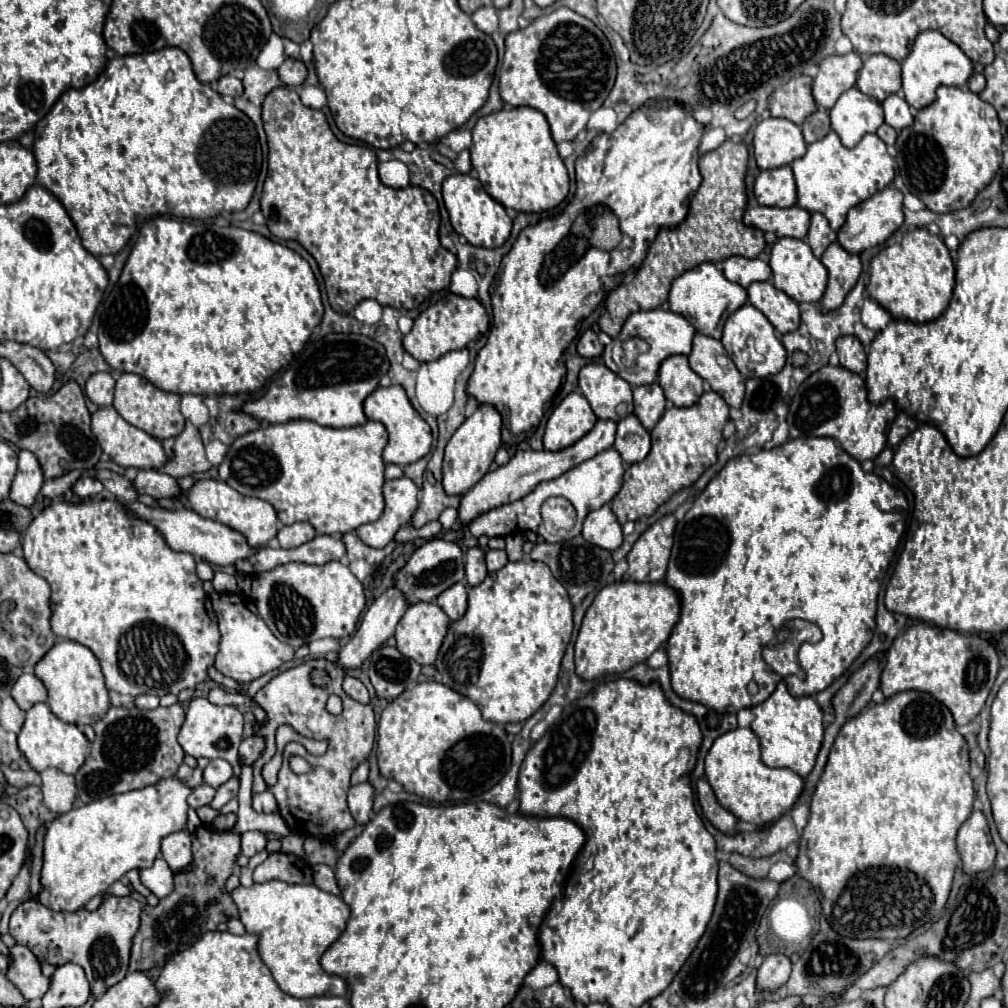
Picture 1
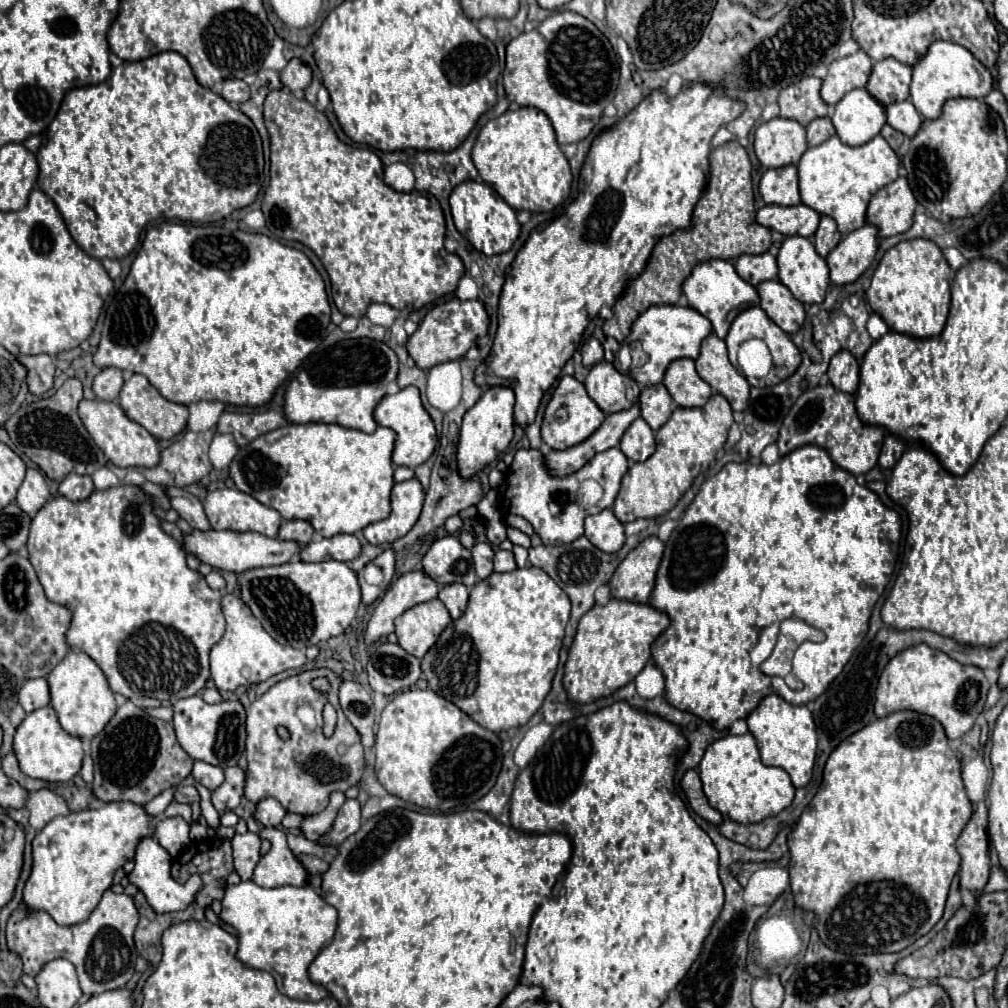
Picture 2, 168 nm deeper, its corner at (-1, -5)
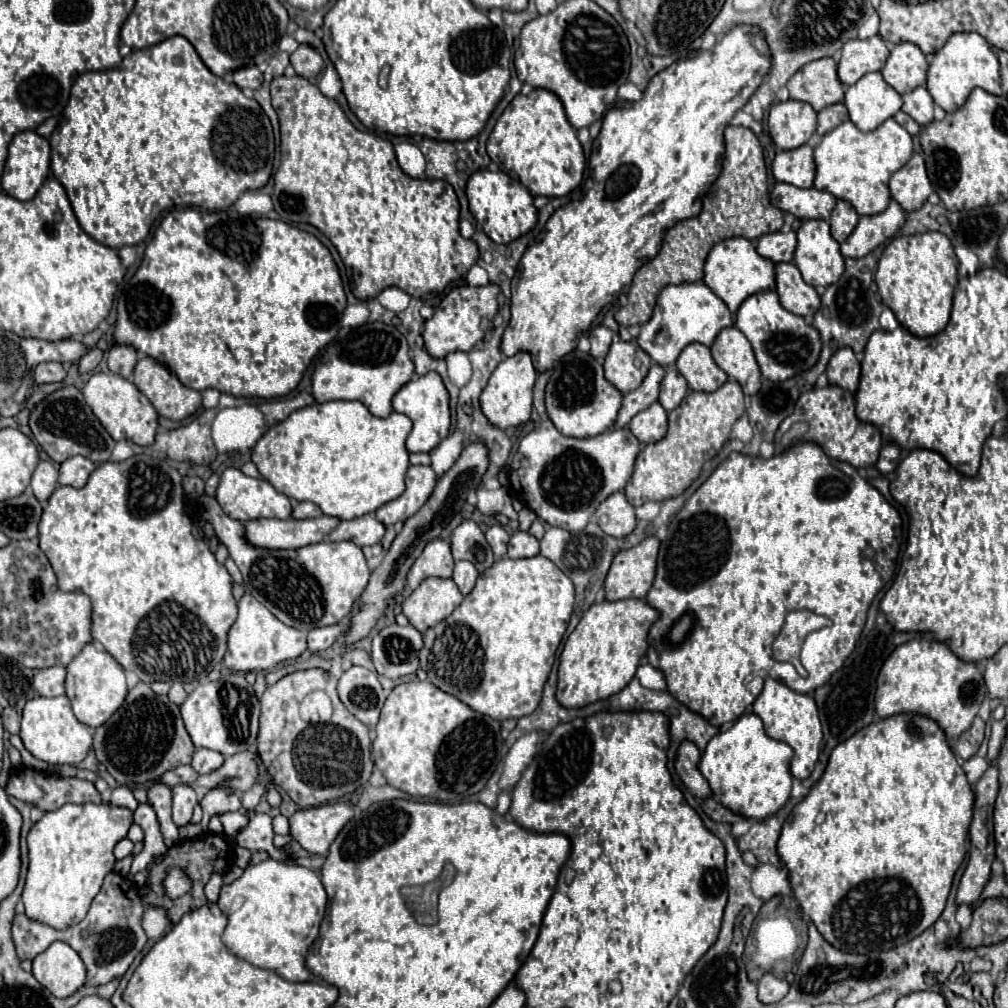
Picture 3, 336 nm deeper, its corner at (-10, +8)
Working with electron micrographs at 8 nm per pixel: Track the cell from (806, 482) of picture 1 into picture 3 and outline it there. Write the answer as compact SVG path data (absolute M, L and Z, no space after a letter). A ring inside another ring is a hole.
M796 443L790 449L786 449L784 453L774 455L770 459L750 457L744 453L730 453L716 467L716 471L692 493L692 497L684 503L684 507L674 515L674 519L668 525L668 531L670 531L670 535L660 545L654 585L646 595L646 603L660 613L658 621L654 621L648 631L646 657L652 667L662 671L662 675L668 683L668 693L674 699L678 699L690 711L702 715L714 727L720 727L724 723L736 721L744 713L744 709L754 703L754 699L762 691L764 677L778 679L780 683L786 683L792 691L798 691L798 693L812 693L814 689L818 689L830 681L834 671L838 671L842 667L842 663L848 659L848 655L854 651L856 641L864 629L866 613L868 613L872 599L890 581L890 577L894 573L894 565L896 565L896 557L898 557L900 541L902 541L902 519L900 519L898 511L866 479L862 479L852 465L828 457L816 443ZM866 547L874 549L872 559L862 557L862 551ZM796 609L808 609L808 611L812 611L816 615L824 615L832 621L830 629L820 629L820 631L810 633L802 645L802 665L808 671L806 679L802 679L790 663L780 663L772 657L772 643L774 643L778 631L782 629L784 617Z

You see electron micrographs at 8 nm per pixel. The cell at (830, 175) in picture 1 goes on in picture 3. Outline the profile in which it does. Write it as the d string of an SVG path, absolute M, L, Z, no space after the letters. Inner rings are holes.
M886 119L874 131L860 131L852 121L838 125L826 133L814 149L816 179L814 187L832 193L836 199L850 201L858 215L882 213L890 203L888 179L894 171L904 167L912 157L912 137L894 119Z

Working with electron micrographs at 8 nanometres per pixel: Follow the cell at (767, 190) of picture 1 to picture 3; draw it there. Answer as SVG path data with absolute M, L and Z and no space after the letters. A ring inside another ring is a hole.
M808 145L790 151L778 151L772 163L772 173L776 181L784 181L796 187L812 187L816 165L814 151Z

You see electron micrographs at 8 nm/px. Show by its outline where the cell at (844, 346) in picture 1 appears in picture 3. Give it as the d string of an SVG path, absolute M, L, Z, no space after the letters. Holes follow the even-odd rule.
M842 347L832 355L826 375L828 375L830 385L842 387L844 391L850 391L850 393L856 393L858 381L860 381L860 363L856 361L850 347Z

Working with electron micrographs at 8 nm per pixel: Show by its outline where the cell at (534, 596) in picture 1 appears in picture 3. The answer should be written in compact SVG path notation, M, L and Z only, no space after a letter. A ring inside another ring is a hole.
M542 555L530 559L502 557L480 573L474 589L448 617L422 633L424 645L418 651L420 669L426 671L432 685L454 695L480 715L488 715L496 721L526 717L538 707L542 687L554 665L556 649L566 633L572 607L574 585L550 559Z

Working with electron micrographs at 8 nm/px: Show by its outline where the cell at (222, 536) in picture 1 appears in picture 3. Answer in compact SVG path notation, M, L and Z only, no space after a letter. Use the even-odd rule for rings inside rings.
M316 517L316 519L256 519L246 521L246 539L256 547L266 549L298 549L304 545L320 543L340 523L338 517Z

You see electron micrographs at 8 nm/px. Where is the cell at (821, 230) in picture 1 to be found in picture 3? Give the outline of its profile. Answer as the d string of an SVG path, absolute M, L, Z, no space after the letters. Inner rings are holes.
M838 201L832 217L830 217L830 227L832 227L832 235L838 243L846 241L848 235L854 231L854 227L858 225L858 213L856 209L848 203L848 201Z

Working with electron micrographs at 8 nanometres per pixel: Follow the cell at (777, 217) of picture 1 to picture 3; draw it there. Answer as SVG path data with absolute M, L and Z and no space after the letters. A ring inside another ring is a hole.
M776 183L770 193L770 203L774 207L792 213L800 219L830 219L836 205L836 197L828 191L818 191L814 187L800 189L790 183Z

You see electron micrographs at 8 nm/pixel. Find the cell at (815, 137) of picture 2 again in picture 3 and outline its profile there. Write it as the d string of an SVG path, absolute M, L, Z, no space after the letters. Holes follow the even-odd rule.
M842 103L830 105L830 107L826 107L826 109L822 109L822 111L818 113L818 129L816 129L816 133L818 133L818 135L824 135L824 133L832 131L834 127L838 127L838 125L844 123L844 121L848 121L848 111L846 111L846 107L844 107Z

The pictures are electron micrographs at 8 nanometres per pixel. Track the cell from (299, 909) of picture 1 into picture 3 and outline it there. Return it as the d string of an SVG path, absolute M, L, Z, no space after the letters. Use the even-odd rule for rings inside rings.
M266 859L256 865L246 867L242 877L238 877L234 883L222 885L216 905L228 917L228 925L222 935L222 941L232 955L256 967L270 969L286 981L310 981L312 979L312 973L304 965L306 951L318 937L318 927L326 911L326 891L322 887L318 873L314 873L312 869L294 865L294 863Z

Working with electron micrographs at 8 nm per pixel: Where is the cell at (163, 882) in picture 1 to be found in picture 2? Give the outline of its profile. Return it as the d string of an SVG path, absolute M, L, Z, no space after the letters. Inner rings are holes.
M155 838L149 840L141 840L141 844L137 846L137 856L135 856L135 868L133 872L127 876L131 884L135 884L147 898L147 902L151 904L151 908L155 912L175 912L175 910L185 910L187 906L191 906L199 894L199 890L203 888L203 882L199 876L191 876L185 884L179 884L173 880L171 876L171 858L169 854L157 844Z

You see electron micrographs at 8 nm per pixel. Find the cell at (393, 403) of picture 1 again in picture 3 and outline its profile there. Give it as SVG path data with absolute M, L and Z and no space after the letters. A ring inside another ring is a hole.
M426 373L418 379L412 379L410 383L406 383L392 399L394 411L396 413L404 413L412 419L414 429L406 439L406 449L408 451L432 451L438 443L440 443L440 431L442 431L442 423L444 423L444 435L448 435L448 425L450 425L450 395L446 391L446 385L442 381L442 377L438 373Z

